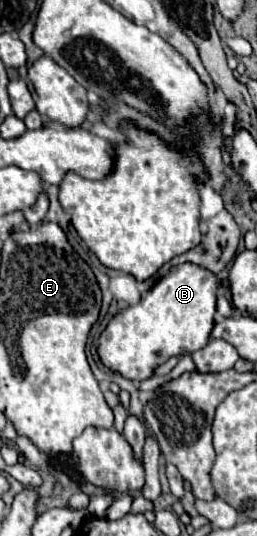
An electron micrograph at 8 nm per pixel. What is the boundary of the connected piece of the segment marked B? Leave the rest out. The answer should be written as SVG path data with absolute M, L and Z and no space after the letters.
M183 263L169 271L167 277L159 279L159 283L133 307L119 311L107 325L107 329L99 337L99 357L103 365L121 373L131 381L143 381L153 375L153 371L171 357L193 353L203 349L209 343L211 327L215 325L215 301L217 301L219 279L209 269L203 269L195 263Z

